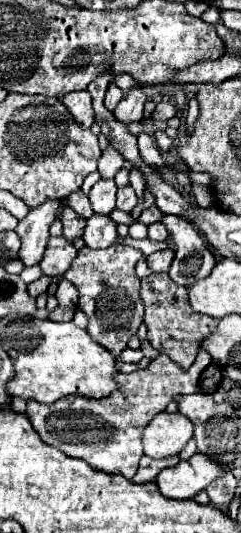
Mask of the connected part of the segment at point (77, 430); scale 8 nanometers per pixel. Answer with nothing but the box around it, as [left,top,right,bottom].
[27,350,211,478]

